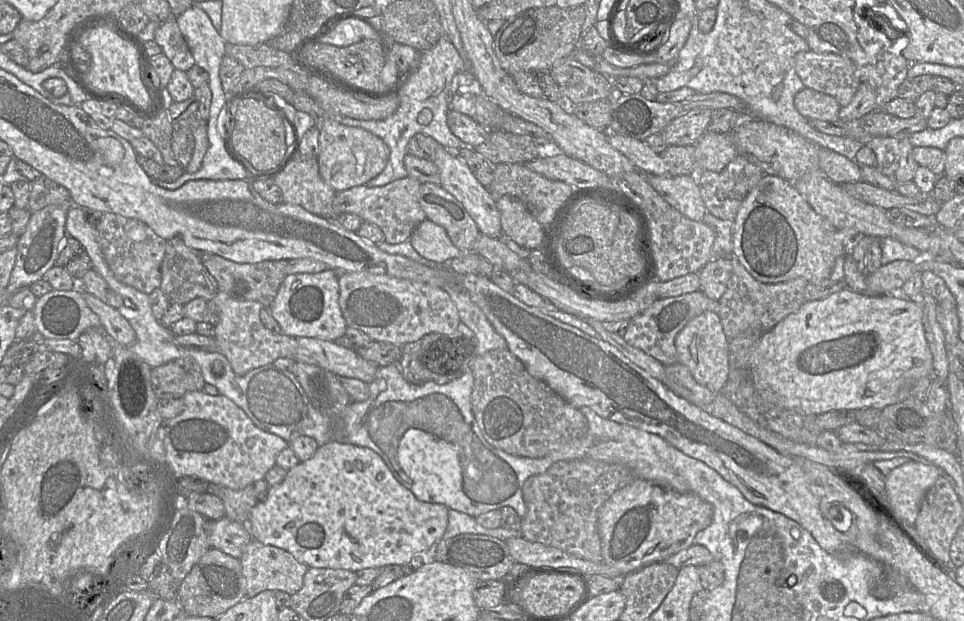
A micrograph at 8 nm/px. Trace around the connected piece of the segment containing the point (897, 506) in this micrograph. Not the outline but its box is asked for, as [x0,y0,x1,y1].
[886,461,939,526]

